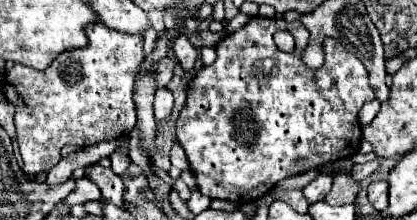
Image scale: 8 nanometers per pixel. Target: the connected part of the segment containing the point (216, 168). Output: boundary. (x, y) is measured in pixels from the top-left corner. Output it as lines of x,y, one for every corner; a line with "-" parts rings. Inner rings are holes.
255,16
237,32
225,36
215,46
217,60
211,66
203,66
193,76
187,88
187,102
177,120
177,142
187,154
189,170
193,172
201,194
211,200
221,198
235,204
255,202
287,176
317,170
329,162
337,162
359,152
361,124
357,120
357,112
367,100
375,98
367,82
367,70
363,62
347,52
335,38
325,38
323,42
323,68
311,70
301,62
301,52
305,50
307,40
309,32
299,20
285,22
-
277,30
293,34
293,52
281,52
275,46
273,34

